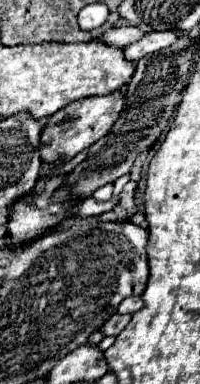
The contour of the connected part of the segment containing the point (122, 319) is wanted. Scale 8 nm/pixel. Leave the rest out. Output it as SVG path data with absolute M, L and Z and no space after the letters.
M116 312L116 314L102 326L102 334L104 334L104 336L118 336L118 334L126 328L126 324L130 322L130 318L132 318L130 314L118 314L118 312Z

